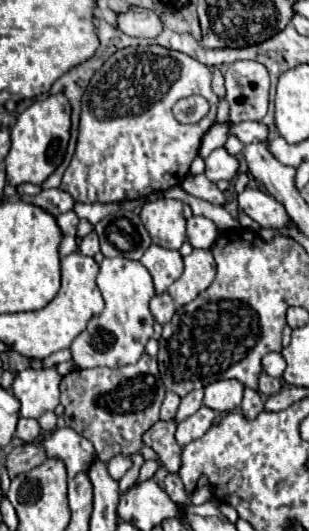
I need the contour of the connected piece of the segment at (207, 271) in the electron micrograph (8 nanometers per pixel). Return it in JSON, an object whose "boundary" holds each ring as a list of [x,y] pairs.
{"boundary":[[[193,250],[185,258],[185,272],[167,288],[177,306],[189,304],[199,292],[207,290],[215,278],[215,260],[209,250]]]}

